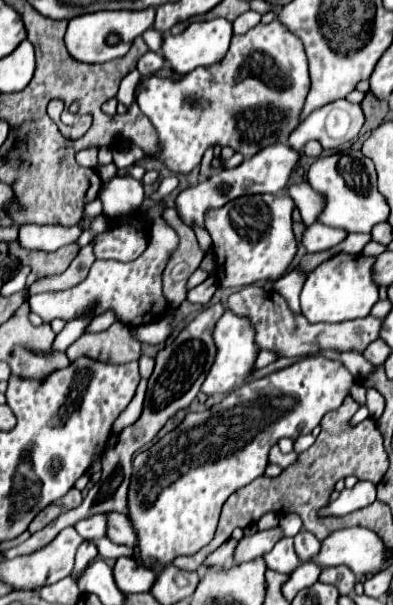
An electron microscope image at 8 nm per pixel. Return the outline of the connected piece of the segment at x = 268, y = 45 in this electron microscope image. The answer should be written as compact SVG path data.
M273 19L273 23L259 23L245 35L233 35L225 59L221 63L213 63L213 67L197 67L191 73L187 73L181 81L149 77L141 85L137 103L159 131L159 139L163 145L159 157L173 173L189 173L193 167L201 163L205 149L217 143L221 147L231 145L245 159L253 157L267 145L273 145L277 141L285 143L291 131L299 125L299 113L307 93L309 71L303 43L279 19Z

